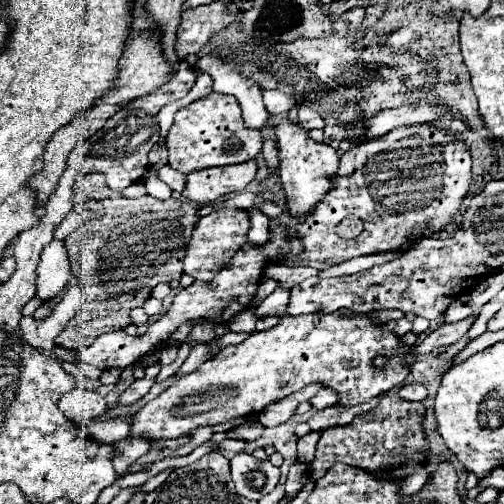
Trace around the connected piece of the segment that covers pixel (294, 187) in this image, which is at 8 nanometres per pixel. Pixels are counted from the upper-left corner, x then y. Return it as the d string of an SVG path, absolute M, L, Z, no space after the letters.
M281 119L275 125L275 133L277 133L277 147L279 147L279 177L287 195L287 209L291 215L295 217L305 217L317 201L321 201L325 197L325 193L329 191L329 177L335 173L337 165L339 165L339 155L333 147L329 147L327 143L317 143L309 137L309 131L289 119Z

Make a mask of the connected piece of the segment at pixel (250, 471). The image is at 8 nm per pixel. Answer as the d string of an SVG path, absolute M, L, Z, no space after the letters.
M237 453L231 459L231 479L237 495L259 501L279 483L279 469L269 461L257 461L249 453Z

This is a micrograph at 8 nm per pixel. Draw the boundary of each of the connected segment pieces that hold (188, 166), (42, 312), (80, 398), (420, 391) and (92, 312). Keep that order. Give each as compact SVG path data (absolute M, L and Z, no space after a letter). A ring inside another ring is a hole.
M213 91L175 113L165 145L169 149L169 165L181 173L193 173L207 167L245 163L257 157L261 153L261 131L245 127L235 97Z
M59 293L59 297L53 297L53 299L49 299L49 301L45 301L37 311L35 311L35 319L45 319L45 317L49 317L51 315L51 311L53 311L53 307L59 303L59 299L61 299L61 293Z
M73 389L59 399L59 409L69 420L76 423L103 415L108 405L97 391Z
M407 383L407 385L401 387L399 395L405 401L423 401L427 397L427 389L421 383Z
M99 171L87 173L78 176L73 186L72 211L83 215L83 223L63 243L69 253L69 265L77 285L107 283L105 301L109 303L101 301L99 307L77 311L69 325L61 331L55 343L75 351L87 349L103 333L125 329L129 325L129 311L143 307L157 283L171 281L175 277L179 279L183 275L183 245L187 243L189 233L193 235L195 221L199 219L193 205L175 197L159 201L149 195L139 199L110 197L110 193L104 195L104 187L107 187L105 175ZM89 199L101 201L101 213L89 213L85 209L85 201ZM93 215L101 217L91 219Z

